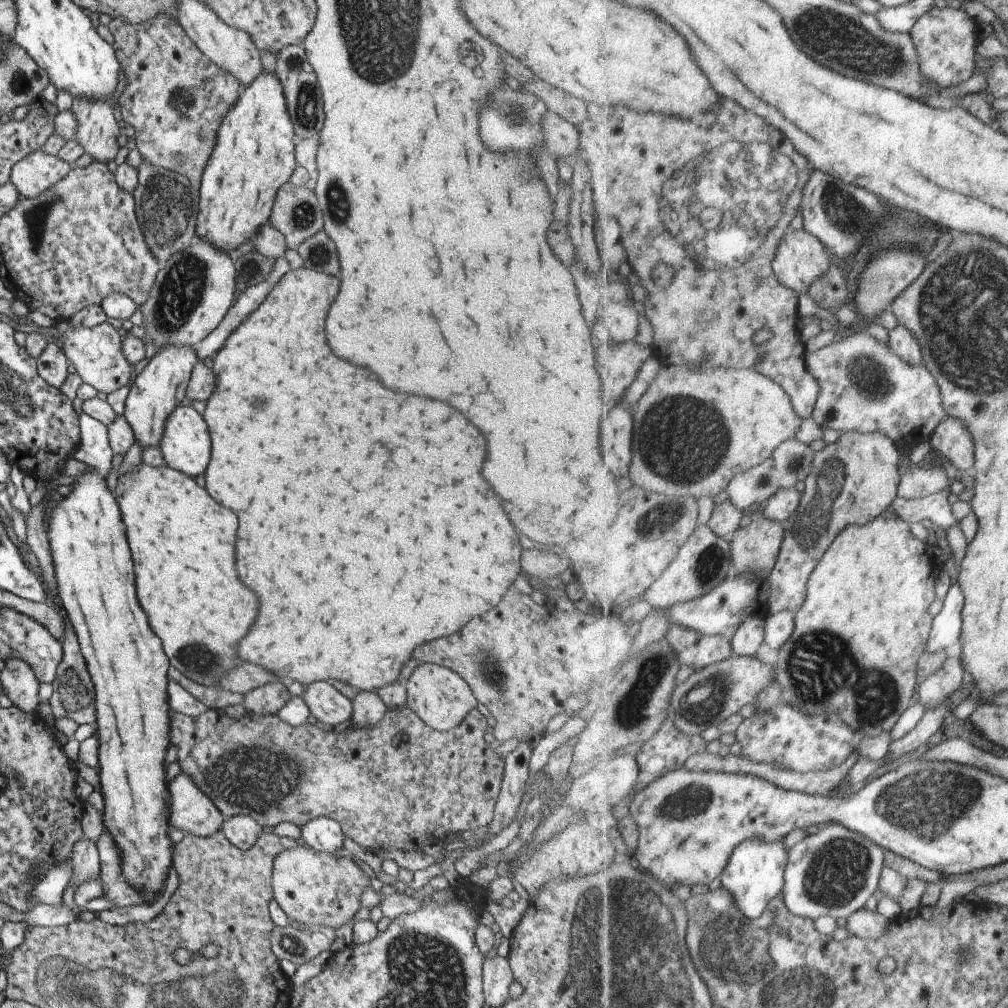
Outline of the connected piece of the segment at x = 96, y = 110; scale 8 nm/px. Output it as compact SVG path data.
M73 97L70 112L76 120L74 139L92 162L111 162L117 154L117 136L121 133L109 101L86 101Z

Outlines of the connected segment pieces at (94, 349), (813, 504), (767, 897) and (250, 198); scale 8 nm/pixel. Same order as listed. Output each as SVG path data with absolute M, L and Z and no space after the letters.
M60 320L53 324L57 328L62 338L57 338L63 343L64 355L69 363L75 366L75 372L91 385L96 391L107 394L113 390L119 390L121 386L131 384L133 378L132 365L122 353L121 339L122 332L113 328L106 321L92 328L69 328L69 320Z
M843 431L842 437L836 443L828 444L822 451L816 452L813 469L815 484L811 486L816 493L805 492L803 502L794 512L791 521L786 523L784 543L780 548L777 564L767 578L771 584L769 587L771 613L784 610L797 612L808 598L807 586L813 571L819 566L821 559L827 554L829 547L835 542L840 532L843 532L849 525L865 526L890 508L890 504L899 495L898 488L902 477L900 460L901 456L895 447L895 441L883 433Z
M751 839L736 848L728 867L723 871L721 884L732 893L741 914L756 921L767 912L769 903L781 896L787 863L788 850L785 850L782 841L766 843L761 839Z
M262 69L251 84L239 90L233 108L221 119L216 132L216 144L200 178L195 236L218 251L228 254L239 244L251 241L263 225L269 224L268 219L277 189L288 182L297 167L294 159L295 141L278 77L274 73L267 74Z

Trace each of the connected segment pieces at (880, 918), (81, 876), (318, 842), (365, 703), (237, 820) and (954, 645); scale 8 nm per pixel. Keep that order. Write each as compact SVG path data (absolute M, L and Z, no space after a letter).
M866 909L852 914L847 919L845 928L849 934L864 939L878 939L881 935L892 931L886 916Z
M85 838L79 839L72 848L70 856L71 874L68 882L77 889L84 882L100 876L100 862L96 846Z
M317 817L300 826L303 842L313 850L330 852L343 848L343 833L331 817Z
M356 690L352 702L351 725L354 727L371 727L385 714L385 704L375 691Z
M235 815L224 819L220 830L234 847L243 850L251 848L262 833L261 826L247 815Z
M959 582L951 585L942 605L943 610L934 617L926 651L951 652L958 649L965 606L965 593Z

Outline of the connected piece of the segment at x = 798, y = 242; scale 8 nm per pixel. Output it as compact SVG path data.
M789 228L776 252L776 260L773 262L774 273L783 286L789 287L798 295L809 294L812 284L832 267L831 257L831 252L825 250L825 245L819 238L809 234L804 228L796 231Z

